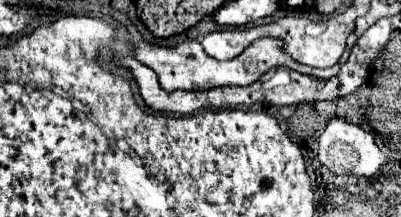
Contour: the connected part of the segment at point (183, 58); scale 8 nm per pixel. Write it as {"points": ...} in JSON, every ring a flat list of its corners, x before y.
{"points":[[260,38,260,40,252,42,240,56,236,56,228,62,218,62,218,60,208,58,208,54,204,54,204,50,200,48,200,44,196,40,188,40,188,42,182,42,182,44,172,46,172,48,154,46,154,44,146,44,146,42,134,42,134,58,158,74,158,82,166,92,210,90,216,86,248,86,248,84,254,84,268,70,280,68,280,66,296,70,300,74,324,78,324,80,336,76,340,70,340,64,326,68,326,70,296,64,290,56,284,56,284,52,280,52,280,40,272,40,272,38]]}

